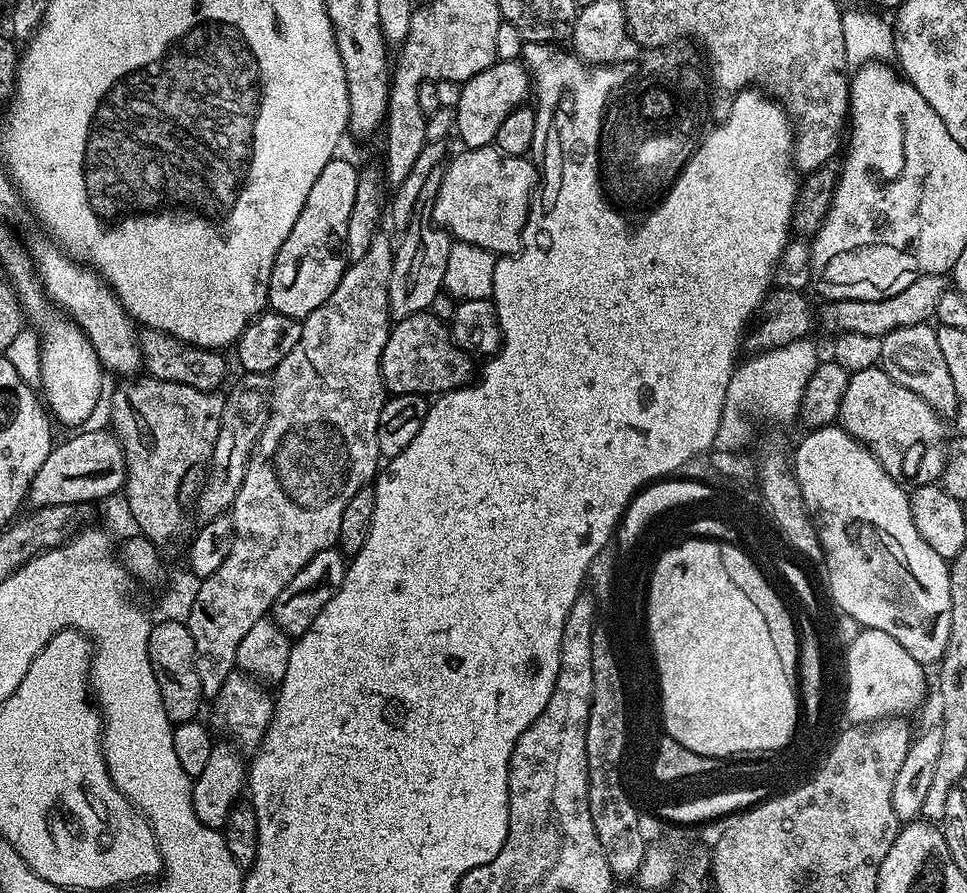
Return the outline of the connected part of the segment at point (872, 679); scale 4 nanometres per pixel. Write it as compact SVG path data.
M861 628L858 638L850 642L846 655L846 669L848 668L848 684L843 692L848 695L848 708L852 708L851 717L857 726L875 724L889 718L900 718L904 712L912 712L920 704L924 696L925 669L914 659L890 634L882 634L882 630Z

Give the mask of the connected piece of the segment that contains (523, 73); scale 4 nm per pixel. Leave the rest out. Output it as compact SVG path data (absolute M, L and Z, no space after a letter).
M519 59L504 60L491 64L482 74L474 74L474 78L463 81L459 85L460 97L454 103L456 122L455 135L460 135L460 140L465 149L486 148L495 141L498 134L498 126L502 126L506 114L510 114L515 108L521 107L524 100L530 96L530 77L528 69Z

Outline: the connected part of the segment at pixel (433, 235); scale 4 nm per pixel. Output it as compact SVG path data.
M425 222L424 225L413 223L403 236L404 241L397 243L394 248L388 283L388 315L393 321L427 312L432 308L431 304L435 302L436 295L441 295L444 287L446 262L450 258L454 243L449 233L431 222Z

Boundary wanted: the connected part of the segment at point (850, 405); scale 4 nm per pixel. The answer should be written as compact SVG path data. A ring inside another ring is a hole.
M880 366L858 370L849 375L838 424L858 443L872 451L890 478L898 481L905 479L904 463L919 444L924 447L924 453L916 464L916 473L912 476L913 485L935 484L943 477L946 448L940 443L944 440L945 417L922 402L914 390L898 386L898 382L894 382L894 378L890 378L890 374L886 374Z

